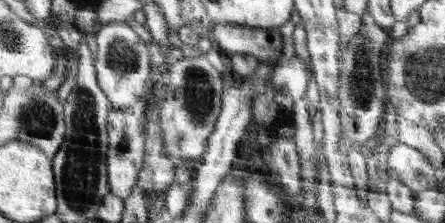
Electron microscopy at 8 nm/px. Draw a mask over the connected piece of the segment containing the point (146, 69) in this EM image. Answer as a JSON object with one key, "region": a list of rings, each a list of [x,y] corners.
{"region":[[[129,22],[103,24],[95,37],[98,53],[94,66],[100,90],[104,92],[114,109],[132,108],[134,103],[142,100],[146,92],[146,84],[152,75],[150,49]]]}

